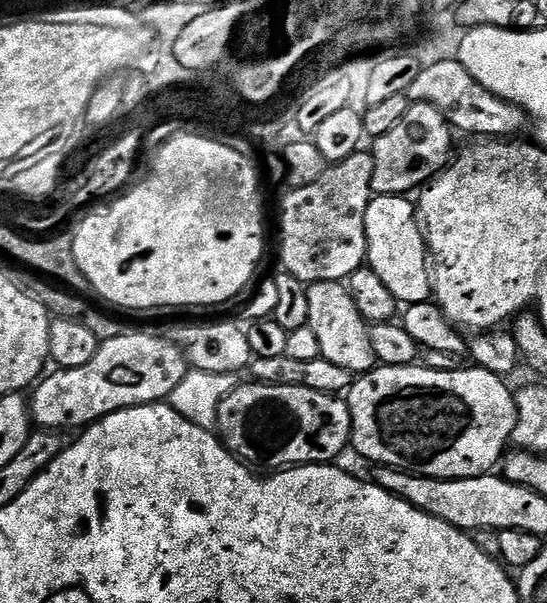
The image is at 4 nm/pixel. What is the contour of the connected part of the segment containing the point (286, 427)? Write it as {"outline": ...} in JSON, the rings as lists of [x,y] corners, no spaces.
{"outline":[[[239,383],[238,387],[220,402],[217,435],[226,449],[247,465],[263,464],[266,470],[285,470],[303,464],[334,464],[345,448],[351,447],[352,418],[350,405],[341,395],[308,390],[304,386],[287,384]]]}

